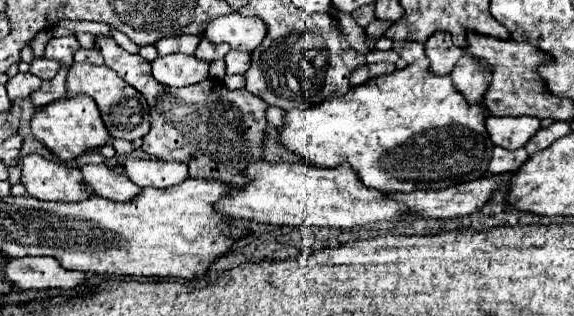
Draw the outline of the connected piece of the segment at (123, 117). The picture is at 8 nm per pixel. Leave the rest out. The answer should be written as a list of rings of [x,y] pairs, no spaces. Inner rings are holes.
[[[81,64],[81,86],[79,92],[71,92],[67,96],[77,96],[77,94],[87,94],[91,96],[101,112],[101,118],[113,138],[123,138],[123,140],[137,140],[143,138],[149,132],[149,108],[147,102],[143,100],[143,94],[137,92],[133,86],[129,86],[117,72],[111,68],[95,66],[95,64]]]

